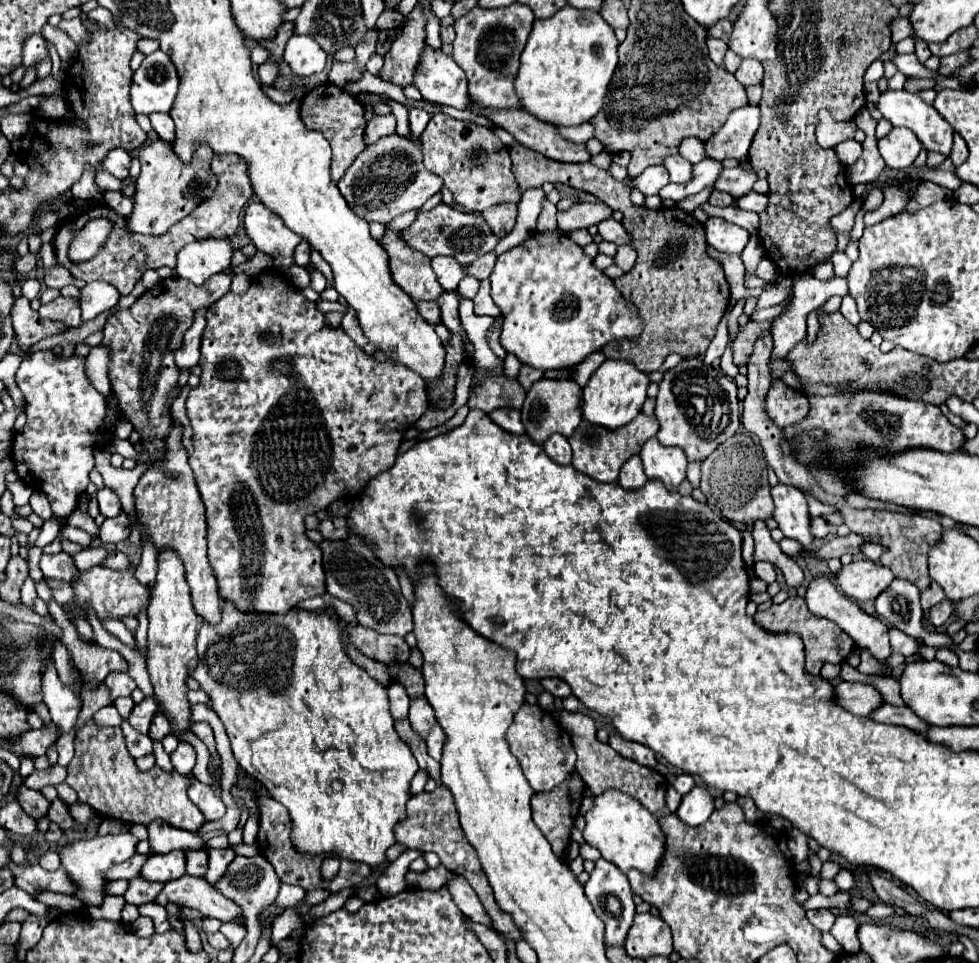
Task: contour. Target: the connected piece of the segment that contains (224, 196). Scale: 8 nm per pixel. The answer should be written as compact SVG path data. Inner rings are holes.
M214 154L212 158L212 170L218 178L218 186L216 186L216 194L212 198L208 198L206 202L200 202L186 218L182 218L182 222L174 224L166 234L162 236L144 236L144 234L134 234L130 230L126 230L126 218L122 218L120 214L114 214L114 210L110 210L106 204L92 204L90 210L76 214L70 220L60 222L60 228L54 236L54 248L56 248L56 258L58 262L64 262L64 266L70 270L72 276L84 280L84 282L92 282L92 280L104 280L112 286L118 288L118 292L130 294L136 280L142 276L142 270L156 270L162 266L168 268L176 268L176 254L178 250L182 250L182 246L186 246L188 242L198 242L202 238L232 238L238 224L240 224L240 212L246 206L246 202L250 200L252 192L252 182L248 176L248 166L246 162L242 162L242 158L238 158L236 154ZM96 216L104 216L110 218L114 222L114 230L108 236L106 244L100 248L100 252L86 262L70 262L68 254L68 242L74 236L76 230L80 230L88 218L96 218Z

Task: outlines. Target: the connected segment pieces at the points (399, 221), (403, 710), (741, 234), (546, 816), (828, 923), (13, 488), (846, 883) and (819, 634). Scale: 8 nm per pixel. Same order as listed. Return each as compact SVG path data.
M410 210L410 212L394 218L394 220L388 224L388 228L392 228L392 230L402 230L402 228L410 226L414 220L416 220L416 210Z
M395 682L388 688L390 712L394 719L404 719L408 716L410 699L405 688L399 682Z
M708 218L704 230L708 244L724 254L742 254L750 238L750 234L744 228L730 224L724 218Z
M574 772L572 778L562 782L558 788L532 796L534 824L544 830L554 854L562 860L570 846L570 832L584 798L584 790L586 784L582 776Z
M826 908L824 910L808 910L806 918L822 932L828 932L832 928L832 924L834 924L834 914L830 910L826 910Z
M20 479L13 483L7 483L6 488L14 496L14 504L16 504L16 506L24 506L24 504L28 504L28 491L26 490L30 489L31 491L29 492L29 499L34 491L32 486L28 486L26 482Z
M840 870L838 874L836 874L836 878L834 878L834 882L836 882L836 886L840 888L840 890L844 890L844 892L848 892L848 890L852 890L854 886L856 886L856 880L854 880L854 876L852 876L852 872L850 870Z
M794 596L794 598L788 598L786 602L782 604L772 604L766 612L756 612L754 616L756 624L766 628L766 630L772 630L772 632L796 632L802 640L804 640L804 650L806 650L806 670L810 674L820 674L820 668L830 662L830 664L842 664L848 654L852 654L856 650L856 644L854 640L842 630L838 628L834 622L826 620L826 618L818 618L814 616L808 606L806 606L806 600L800 598L800 596Z

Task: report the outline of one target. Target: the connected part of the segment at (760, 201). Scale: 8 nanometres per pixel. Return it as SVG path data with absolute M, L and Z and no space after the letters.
M748 192L746 196L738 200L738 208L748 210L748 212L762 212L766 210L766 206L768 206L768 198L758 192Z

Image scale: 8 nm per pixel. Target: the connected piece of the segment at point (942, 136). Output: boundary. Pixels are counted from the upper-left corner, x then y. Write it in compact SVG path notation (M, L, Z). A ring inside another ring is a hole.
M886 90L884 96L880 96L878 100L878 110L882 112L882 116L892 124L892 126L906 126L910 128L918 140L922 142L922 146L928 150L928 152L940 152L944 156L950 154L950 148L952 148L952 126L934 110L934 106L928 106L924 104L916 94L912 92L906 92L906 90Z

